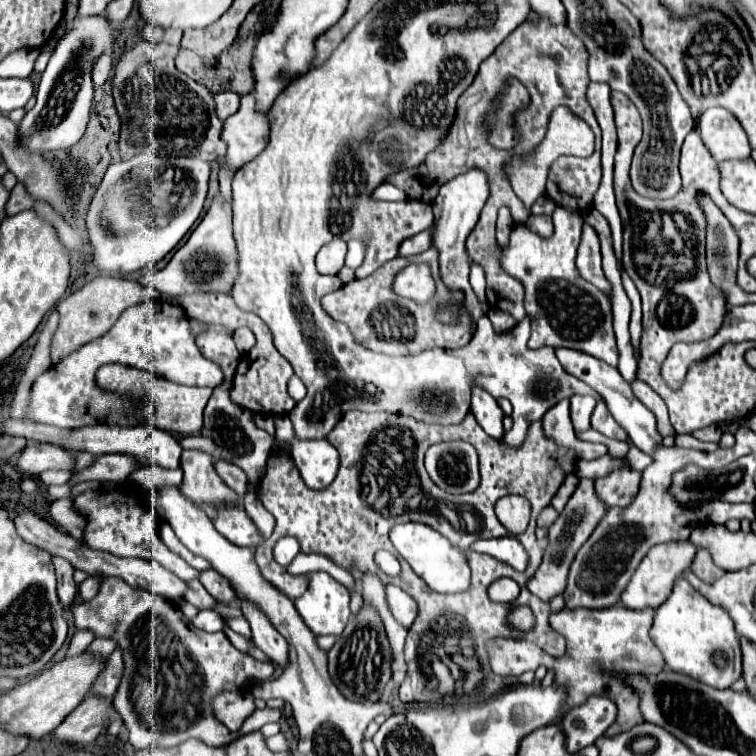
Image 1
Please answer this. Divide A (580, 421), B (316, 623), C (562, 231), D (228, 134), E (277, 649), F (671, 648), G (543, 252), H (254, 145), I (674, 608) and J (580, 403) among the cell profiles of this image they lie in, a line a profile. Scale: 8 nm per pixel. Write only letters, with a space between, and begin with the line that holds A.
A J
B
C G
D H
E
F I

